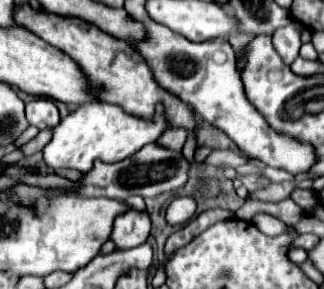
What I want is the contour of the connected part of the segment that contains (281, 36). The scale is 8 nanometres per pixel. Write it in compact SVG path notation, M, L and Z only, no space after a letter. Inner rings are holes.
M291 21L289 25L277 29L277 33L273 33L273 45L275 45L277 53L281 55L281 59L287 65L291 65L297 59L299 47L301 47L301 39L299 39L297 25Z

